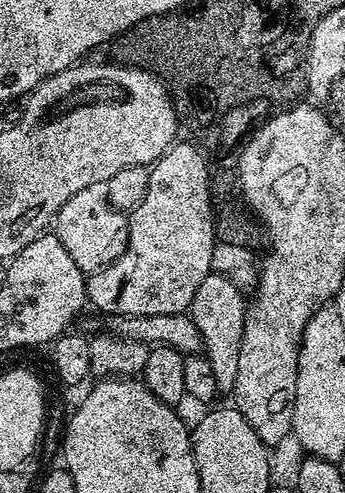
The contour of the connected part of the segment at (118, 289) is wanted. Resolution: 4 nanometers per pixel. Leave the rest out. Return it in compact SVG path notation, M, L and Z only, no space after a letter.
M177 141L151 167L145 198L131 211L128 218L128 247L125 251L108 266L87 275L87 301L91 305L93 302L107 316L183 314L191 307L198 292L198 284L202 284L202 280L213 273L212 253L217 240L213 230L212 186L208 183L208 166L203 158L205 155L191 141L188 142Z

